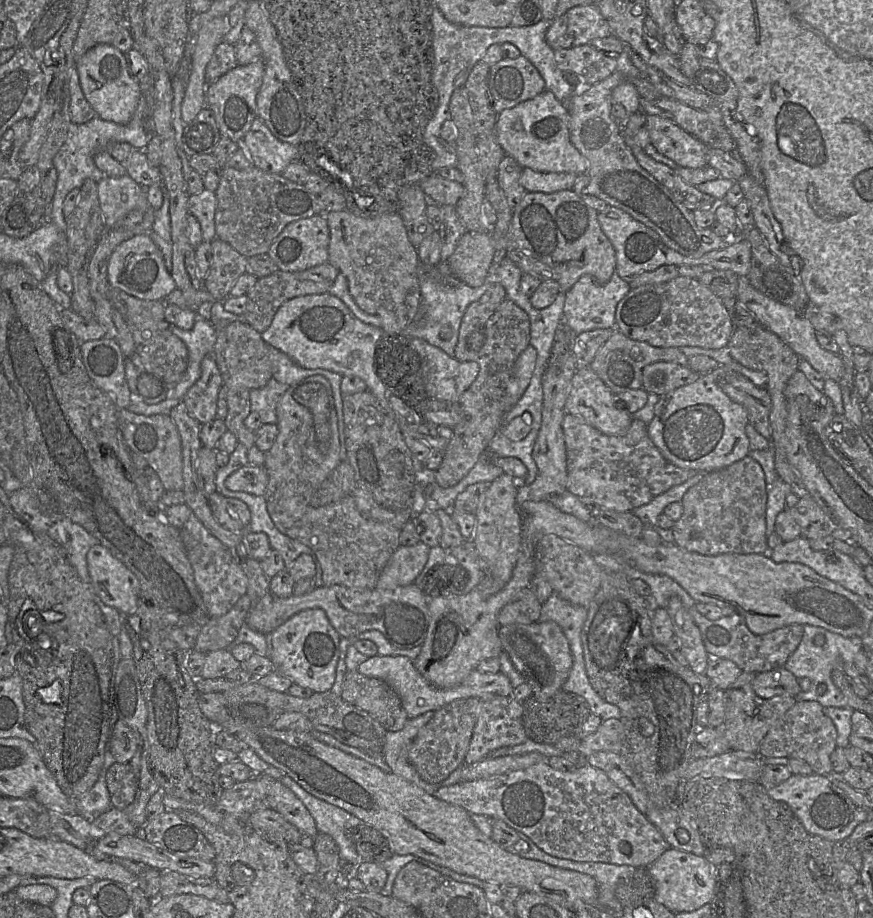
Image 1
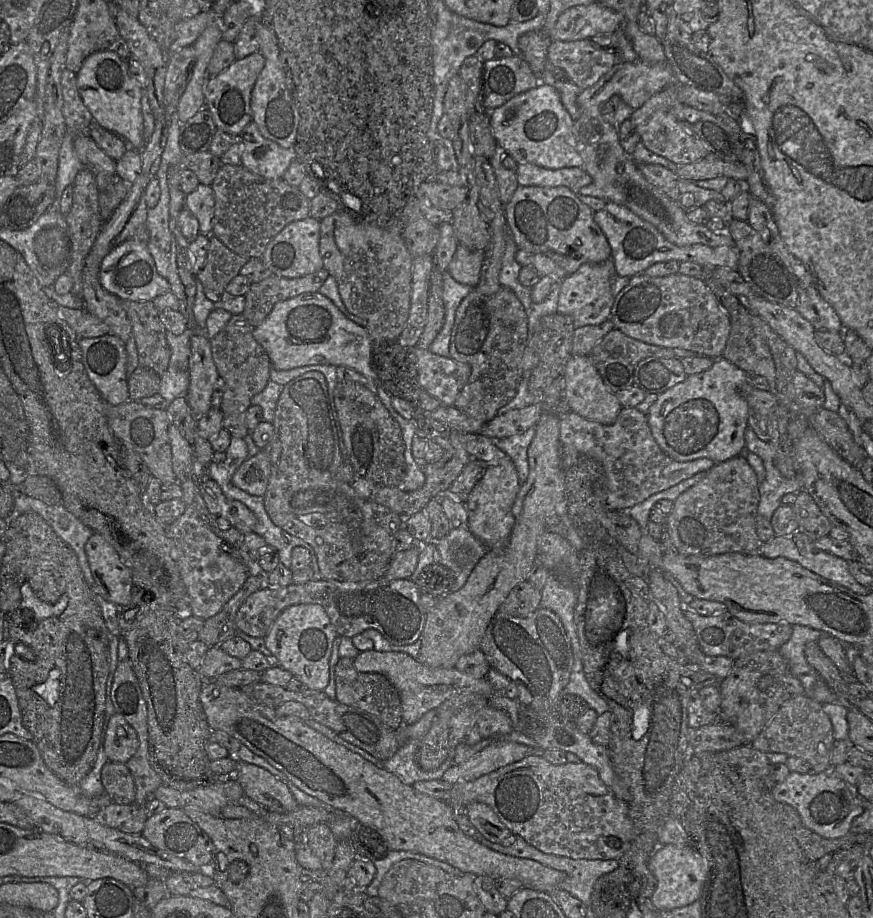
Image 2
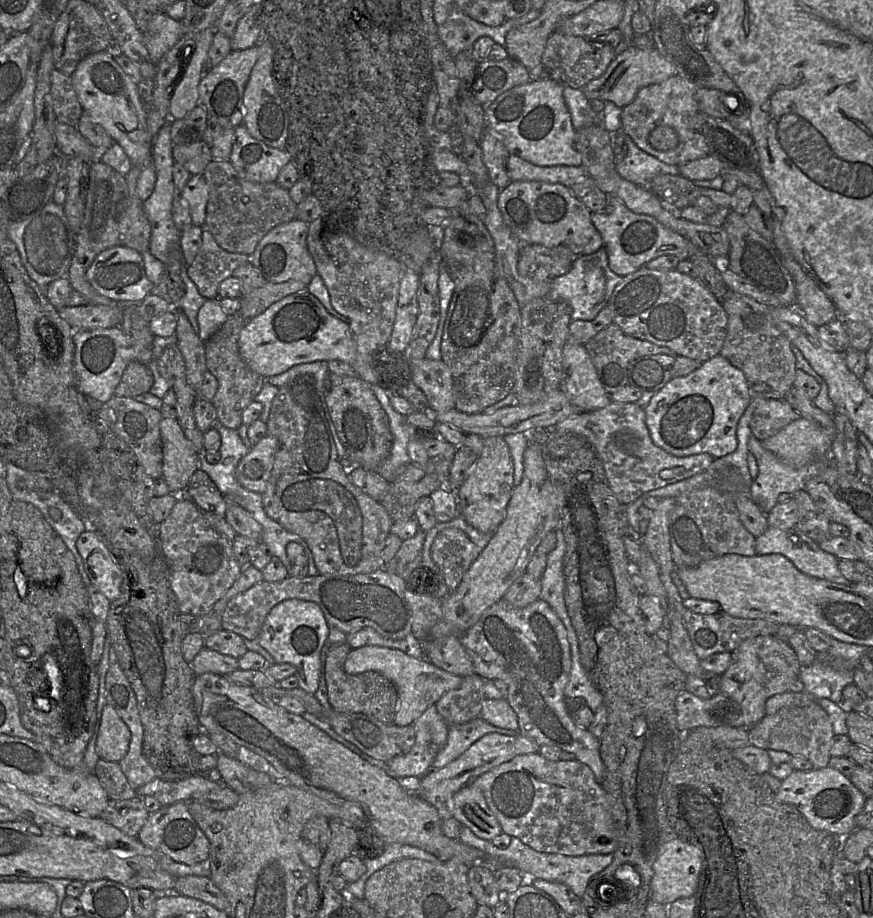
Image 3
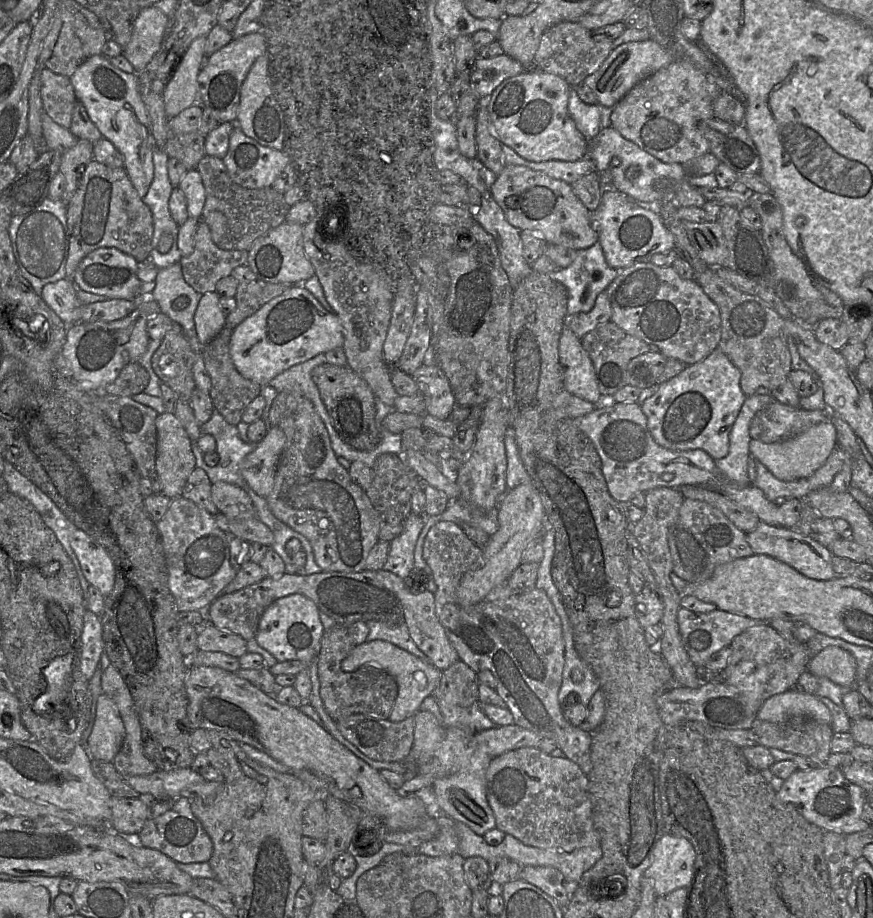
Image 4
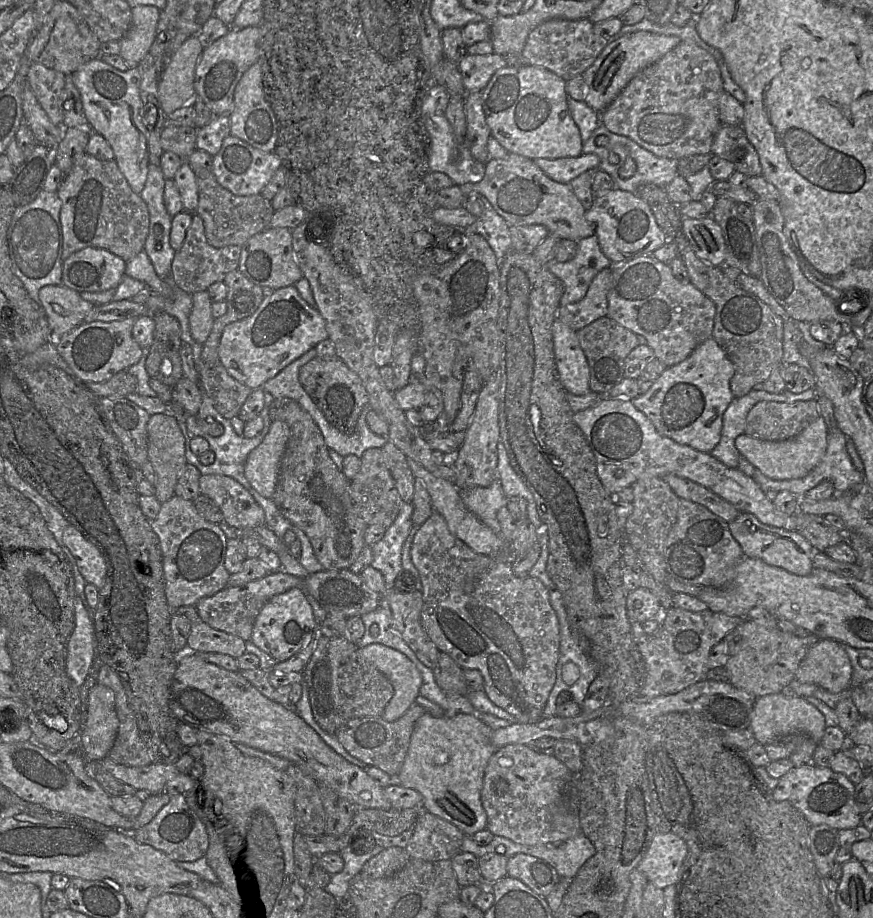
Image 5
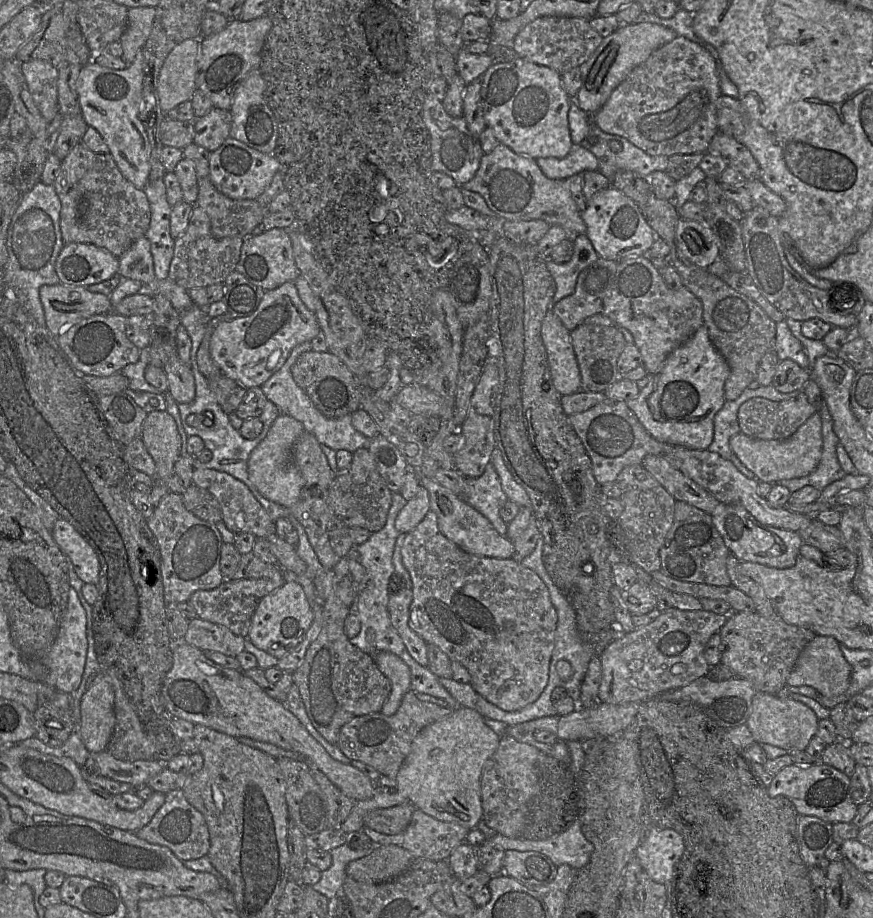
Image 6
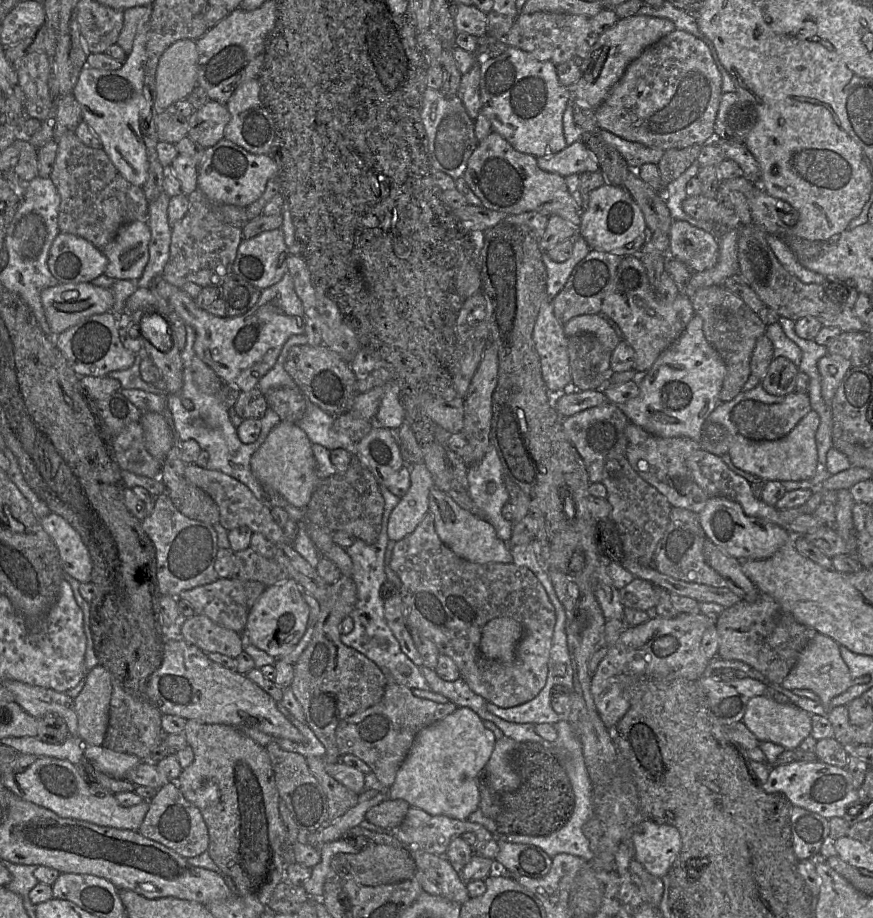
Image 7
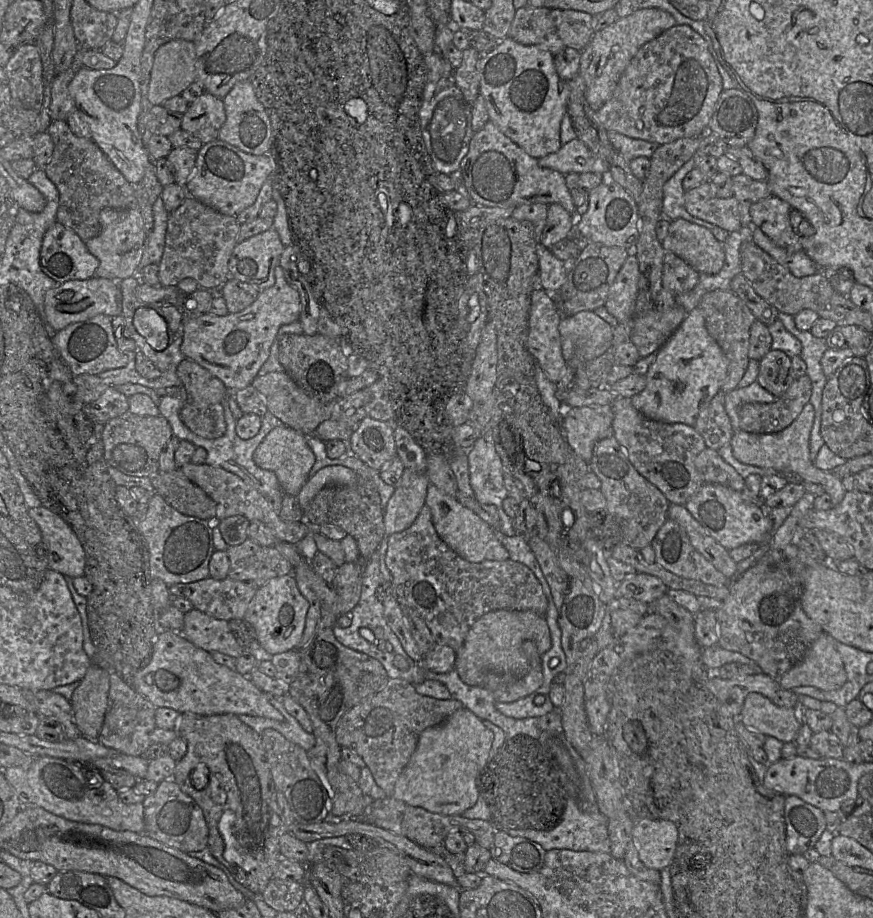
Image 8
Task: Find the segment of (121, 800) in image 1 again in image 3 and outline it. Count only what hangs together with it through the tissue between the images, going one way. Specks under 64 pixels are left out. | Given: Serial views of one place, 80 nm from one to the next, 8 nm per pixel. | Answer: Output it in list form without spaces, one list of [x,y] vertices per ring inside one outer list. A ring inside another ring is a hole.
[[[100,758],[95,766],[94,774],[111,800],[128,800],[138,796],[118,762],[110,762]]]

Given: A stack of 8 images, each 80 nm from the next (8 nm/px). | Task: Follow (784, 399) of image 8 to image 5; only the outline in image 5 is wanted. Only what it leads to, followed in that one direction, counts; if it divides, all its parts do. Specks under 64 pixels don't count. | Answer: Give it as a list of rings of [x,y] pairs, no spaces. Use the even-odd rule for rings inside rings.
[[[815,400],[790,403],[760,401],[747,414],[744,434],[759,440],[785,441],[800,434],[819,417],[821,414]]]

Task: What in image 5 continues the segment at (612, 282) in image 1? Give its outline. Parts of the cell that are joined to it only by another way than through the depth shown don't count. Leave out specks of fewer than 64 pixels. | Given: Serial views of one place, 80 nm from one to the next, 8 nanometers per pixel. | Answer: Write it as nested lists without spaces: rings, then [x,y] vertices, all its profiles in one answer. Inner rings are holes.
[[[595,235],[577,242],[576,254],[572,260],[548,264],[549,271],[565,286],[561,306],[582,300],[594,277],[605,268],[614,268],[614,265],[603,254]]]

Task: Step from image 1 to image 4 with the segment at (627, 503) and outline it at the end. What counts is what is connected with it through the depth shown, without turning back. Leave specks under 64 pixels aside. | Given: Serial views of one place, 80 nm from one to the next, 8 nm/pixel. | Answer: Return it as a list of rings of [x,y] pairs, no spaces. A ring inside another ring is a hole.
[[[604,400],[590,413],[573,418],[574,424],[593,442],[602,461],[603,474],[611,496],[631,503],[638,493],[657,487],[709,485],[718,480],[715,460],[704,450],[671,450],[653,439],[647,417],[638,402]]]

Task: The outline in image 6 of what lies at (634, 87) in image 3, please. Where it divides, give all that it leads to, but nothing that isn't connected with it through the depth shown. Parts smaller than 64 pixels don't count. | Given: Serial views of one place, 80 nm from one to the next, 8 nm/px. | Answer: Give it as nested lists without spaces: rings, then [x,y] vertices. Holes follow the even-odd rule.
[[[642,22],[620,24],[609,36],[603,38],[599,47],[580,66],[582,85],[575,101],[583,111],[594,114],[607,101],[613,90],[638,65],[646,61],[661,46],[674,40],[678,34],[665,26]]]

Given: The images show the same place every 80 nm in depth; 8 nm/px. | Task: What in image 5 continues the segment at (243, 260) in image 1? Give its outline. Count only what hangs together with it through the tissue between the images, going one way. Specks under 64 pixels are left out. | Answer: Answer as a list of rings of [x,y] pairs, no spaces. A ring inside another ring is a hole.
[[[193,213],[184,243],[176,251],[172,261],[171,282],[190,294],[205,291],[215,282],[224,281],[229,272],[238,269],[241,252],[242,246],[239,245],[221,248],[213,246],[206,237],[203,219],[197,213]]]

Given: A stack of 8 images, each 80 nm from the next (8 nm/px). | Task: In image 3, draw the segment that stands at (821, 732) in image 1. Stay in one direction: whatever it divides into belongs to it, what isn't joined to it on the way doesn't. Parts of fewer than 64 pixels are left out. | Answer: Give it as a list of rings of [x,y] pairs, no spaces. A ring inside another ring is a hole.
[[[807,701],[800,705],[784,707],[773,715],[766,715],[749,728],[751,745],[765,750],[785,751],[792,756],[801,756],[808,759],[814,768],[829,765],[834,736],[830,717],[817,701]]]

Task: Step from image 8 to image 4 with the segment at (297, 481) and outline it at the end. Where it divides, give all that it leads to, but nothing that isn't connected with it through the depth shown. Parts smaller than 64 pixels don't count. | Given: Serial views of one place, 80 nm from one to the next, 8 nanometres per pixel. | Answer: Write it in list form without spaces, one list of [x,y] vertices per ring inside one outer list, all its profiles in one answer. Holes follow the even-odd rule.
[[[272,426],[255,449],[240,463],[240,473],[249,487],[266,498],[272,491],[275,470],[284,449],[286,437],[283,430]]]

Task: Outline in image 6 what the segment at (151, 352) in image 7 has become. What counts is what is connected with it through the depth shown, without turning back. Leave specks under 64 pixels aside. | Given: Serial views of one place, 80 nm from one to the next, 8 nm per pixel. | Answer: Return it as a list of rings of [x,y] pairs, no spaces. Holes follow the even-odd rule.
[[[177,354],[163,367],[168,381],[168,392],[177,403],[191,403],[195,398],[195,380],[190,364],[183,363]]]

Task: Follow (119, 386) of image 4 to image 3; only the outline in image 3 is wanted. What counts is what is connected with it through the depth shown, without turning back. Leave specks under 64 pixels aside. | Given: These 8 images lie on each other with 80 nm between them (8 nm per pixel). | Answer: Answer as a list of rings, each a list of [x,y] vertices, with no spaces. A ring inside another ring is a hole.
[[[131,361],[121,376],[114,396],[134,398],[148,393],[153,382],[153,374],[146,364],[139,361]]]

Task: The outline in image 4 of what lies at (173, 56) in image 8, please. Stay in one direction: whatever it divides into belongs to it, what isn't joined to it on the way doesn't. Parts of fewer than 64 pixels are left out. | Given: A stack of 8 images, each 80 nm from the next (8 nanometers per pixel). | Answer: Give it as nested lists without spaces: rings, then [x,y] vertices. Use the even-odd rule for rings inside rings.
[[[206,36],[196,38],[182,56],[161,96],[168,117],[174,117],[198,101],[198,75],[205,64]]]

